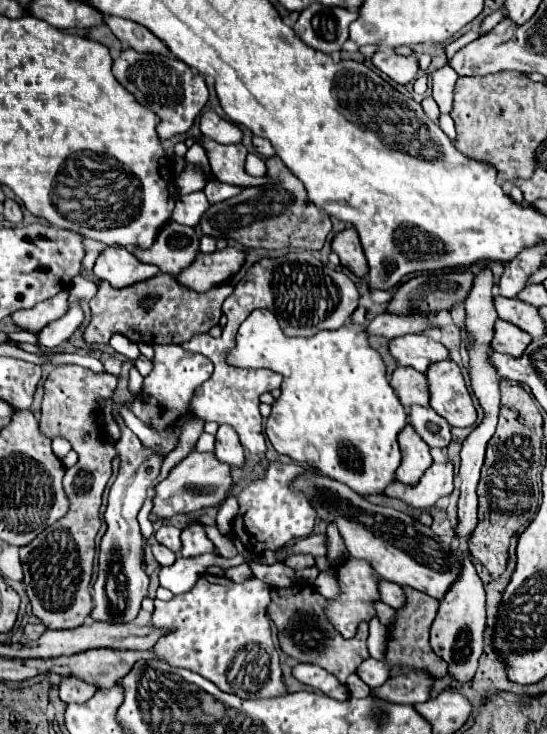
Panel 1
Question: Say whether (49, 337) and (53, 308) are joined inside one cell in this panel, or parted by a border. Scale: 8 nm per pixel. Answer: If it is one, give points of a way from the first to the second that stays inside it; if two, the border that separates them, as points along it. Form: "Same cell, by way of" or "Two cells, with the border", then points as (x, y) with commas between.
Two cells, with the border (37, 336), (48, 323), (52, 323), (52, 321), (56, 321), (56, 319), (66, 314), (69, 300)

